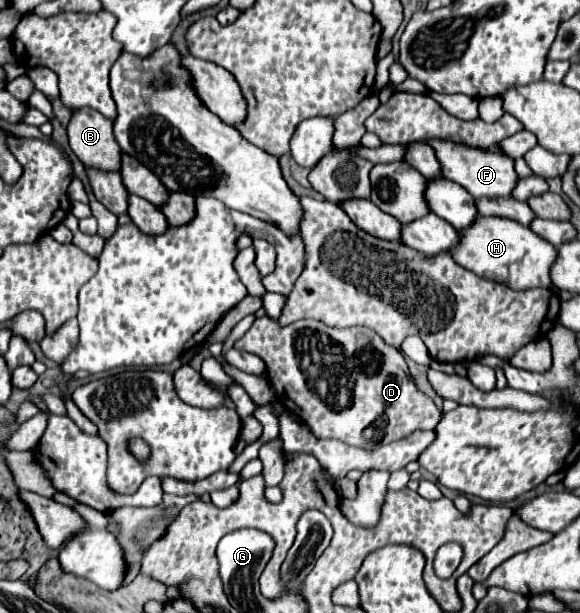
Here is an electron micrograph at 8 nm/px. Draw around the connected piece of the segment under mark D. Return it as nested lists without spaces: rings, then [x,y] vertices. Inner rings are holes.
[[[262,316],[234,348],[264,358],[268,380],[284,402],[294,402],[296,414],[316,438],[338,438],[350,446],[376,450],[414,430],[432,430],[442,416],[442,410],[412,382],[404,356],[364,326],[330,328],[318,320],[278,326],[276,320]],[[346,392],[354,398],[342,398]]]

